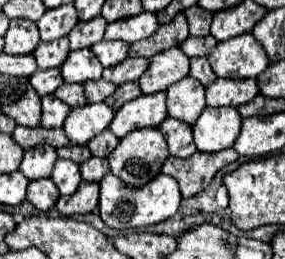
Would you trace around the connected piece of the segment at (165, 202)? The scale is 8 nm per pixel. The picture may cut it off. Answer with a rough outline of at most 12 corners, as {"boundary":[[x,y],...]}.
{"boundary":[[157,174],[141,188],[103,176],[101,220],[115,230],[163,222],[181,202]]}

